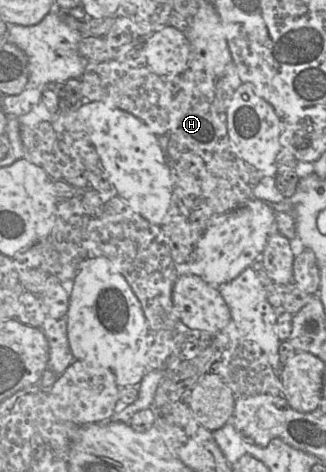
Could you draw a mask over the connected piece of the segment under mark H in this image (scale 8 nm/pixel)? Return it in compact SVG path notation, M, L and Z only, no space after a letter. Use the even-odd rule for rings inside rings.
M192 52L187 70L167 76L178 76L181 80L180 91L173 97L163 77L155 74L148 67L132 68L116 59L101 63L87 63L80 80L85 103L102 101L129 112L143 121L155 135L167 135L170 140L176 142L181 152L188 152L184 153L174 165L169 164L175 174L175 189L168 216L170 221L159 225L163 229L173 260L177 264L185 264L196 259L197 242L206 230L208 221L213 216L229 212L252 199L253 186L244 182L238 174L236 168L238 155L235 153L235 146L232 145L228 136L220 136L220 121L226 120L226 114L216 111L217 80L205 71L201 61L192 58Z

